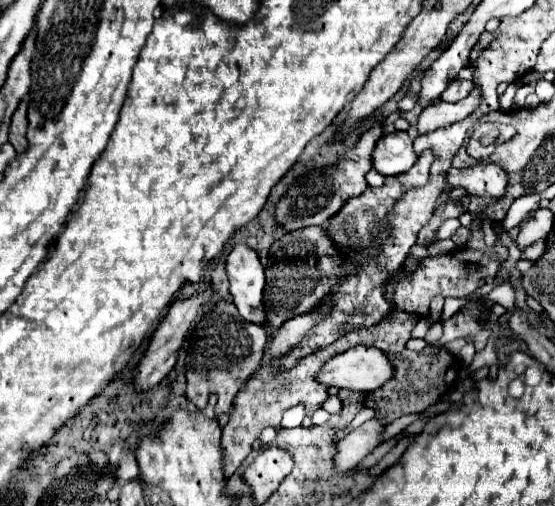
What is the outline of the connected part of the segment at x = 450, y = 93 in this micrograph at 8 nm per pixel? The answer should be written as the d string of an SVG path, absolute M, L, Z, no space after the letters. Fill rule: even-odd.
M456 80L454 84L450 84L446 90L444 90L444 96L442 100L444 102L458 102L462 98L466 98L470 92L472 92L474 84L470 80Z

